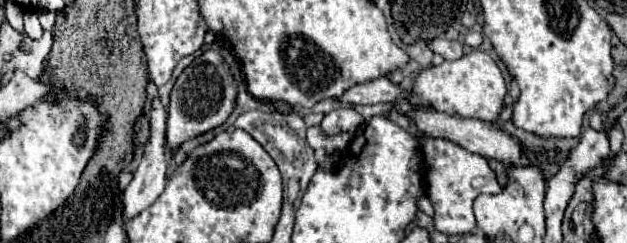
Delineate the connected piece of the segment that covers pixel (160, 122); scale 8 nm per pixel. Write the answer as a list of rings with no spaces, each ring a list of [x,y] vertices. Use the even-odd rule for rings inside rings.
[[[158,96],[152,98],[152,110],[150,110],[150,138],[144,144],[144,158],[140,162],[140,166],[136,168],[136,174],[132,178],[132,182],[128,184],[128,188],[124,190],[124,218],[132,218],[136,214],[140,214],[142,210],[146,210],[162,192],[164,192],[164,184],[166,184],[166,158],[164,158],[164,146],[166,146],[166,110],[160,102]]]

